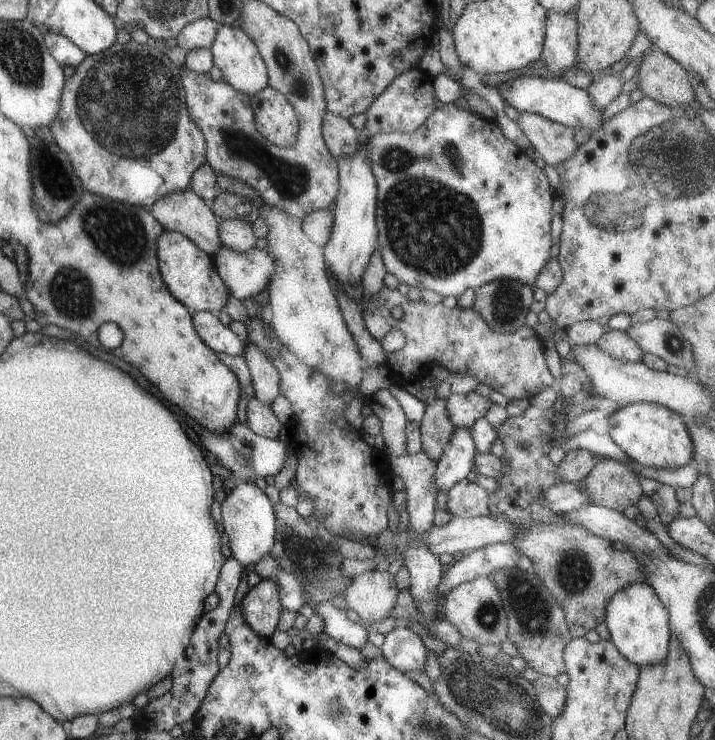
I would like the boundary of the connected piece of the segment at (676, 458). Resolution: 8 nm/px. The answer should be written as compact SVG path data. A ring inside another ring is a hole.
M651 402L630 403L608 418L608 434L628 457L642 466L678 470L693 462L693 442L686 419L674 410Z

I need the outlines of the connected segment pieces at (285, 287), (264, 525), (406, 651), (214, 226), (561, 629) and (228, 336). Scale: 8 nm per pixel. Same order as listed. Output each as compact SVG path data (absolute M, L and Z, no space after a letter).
M264 202L264 206L266 208L262 208L262 216L270 228L270 232L266 236L268 245L265 249L270 254L270 258L274 260L274 269L270 276L270 284L268 284L269 304L273 312L271 324L274 334L284 344L284 348L294 352L294 355L298 356L298 360L302 364L306 364L308 368L314 368L314 370L322 372L324 376L330 376L330 380L334 380L334 382L344 382L348 389L357 388L366 365L344 320L333 285L330 281L328 282L329 272L326 272L326 266L324 266L322 248L304 232L302 221L299 218L282 212L276 206L270 206L268 202Z
M236 480L237 485L232 490L223 494L220 493L221 515L225 532L228 535L231 550L231 558L239 562L244 568L247 566L255 567L258 562L270 556L270 548L274 546L274 536L276 536L276 514L274 507L270 503L268 496L254 482L249 483L244 480Z
M397 627L385 635L382 652L388 662L404 672L423 670L426 666L426 648L418 634L408 627Z
M187 188L182 192L166 194L148 209L164 229L180 232L180 234L196 243L196 246L208 256L214 256L218 252L218 248L222 248L223 244L218 238L218 224L220 221L212 212L209 203L200 198L192 189Z
M517 568L508 572L494 572L488 578L496 584L502 595L504 608L508 614L508 639L517 646L517 651L527 662L527 666L539 675L548 675L556 679L558 674L566 672L564 650L573 639L566 624L562 607L555 601L554 595L535 573L528 573Z
M210 310L194 312L192 320L206 346L215 352L224 352L230 356L242 354L246 341L240 341L230 326L223 324L216 313Z

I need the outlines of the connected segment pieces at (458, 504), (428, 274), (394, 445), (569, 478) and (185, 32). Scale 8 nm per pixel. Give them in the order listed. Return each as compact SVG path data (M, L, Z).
M467 478L462 479L450 488L447 508L454 517L485 517L490 515L488 496L488 490Z
M452 101L449 104L444 104L442 108L437 108L430 114L430 118L426 120L424 124L420 128L417 128L414 132L411 133L380 133L376 134L376 136L370 136L370 138L362 137L362 144L366 144L366 148L368 148L368 156L370 156L370 164L372 164L372 170L374 170L374 176L376 176L376 182L378 182L378 204L376 204L376 222L377 222L377 245L378 252L382 254L382 264L386 266L387 274L392 274L392 276L396 276L396 280L400 282L400 284L404 284L408 286L408 288L418 288L419 290L432 290L446 298L447 296L454 296L459 299L460 296L465 292L468 288L477 289L479 286L486 284L487 282L494 280L504 280L504 278L508 278L508 280L518 280L518 282L522 282L522 284L526 284L526 286L534 286L536 287L536 278L538 278L538 274L542 272L542 268L546 266L546 262L550 259L550 247L552 243L552 236L550 234L550 222L552 220L552 202L554 202L557 197L556 191L548 182L548 176L546 175L544 169L539 168L520 148L514 144L513 141L508 139L498 126L496 120L493 119L485 119L475 114L471 110L466 110L466 108L462 108L462 106L456 106L456 101Z
M380 389L370 396L371 408L374 415L382 420L382 436L386 444L386 455L406 456L405 428L407 418L390 390Z
M576 448L564 453L561 461L556 465L560 483L580 483L596 463L597 458L592 456L586 448Z
M197 18L186 24L177 36L177 45L185 51L210 49L218 32L218 22L211 18Z

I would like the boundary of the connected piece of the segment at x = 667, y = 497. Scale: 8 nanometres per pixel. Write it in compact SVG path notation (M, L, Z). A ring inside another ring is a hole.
M639 477L639 480L644 492L648 494L648 498L655 504L660 522L664 527L668 527L668 524L674 518L680 517L678 506L680 506L681 502L676 498L675 488L646 477Z

